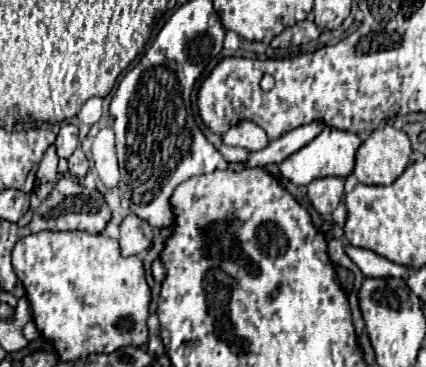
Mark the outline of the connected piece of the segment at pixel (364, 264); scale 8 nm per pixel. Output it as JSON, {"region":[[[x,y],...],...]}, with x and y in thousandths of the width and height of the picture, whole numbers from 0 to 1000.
{"region":[[[822,665],[812,670],[812,692],[822,698],[822,708],[850,736],[850,747],[859,757],[953,757],[962,730],[944,725],[944,719],[925,719],[915,708],[906,708],[901,698],[878,692],[873,681],[854,681],[854,676],[826,676]]]}

